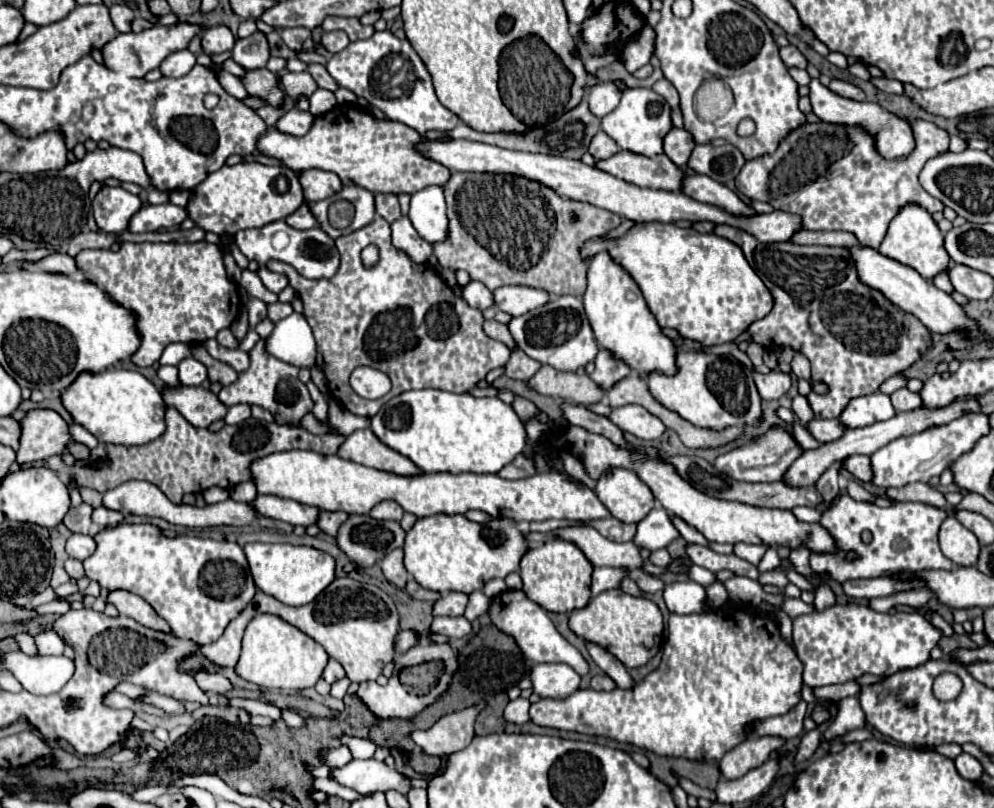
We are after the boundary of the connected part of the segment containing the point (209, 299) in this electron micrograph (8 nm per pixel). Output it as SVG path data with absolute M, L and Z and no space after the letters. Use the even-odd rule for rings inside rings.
M122 242L120 248L114 250L82 250L76 256L78 268L90 282L102 284L112 300L118 304L130 306L138 314L138 330L142 334L142 344L138 352L132 356L132 362L140 368L152 366L162 350L172 342L200 344L206 338L214 338L218 330L228 328L240 312L240 294L238 286L228 280L226 268L222 262L222 252L210 242L196 244L178 244L178 242Z

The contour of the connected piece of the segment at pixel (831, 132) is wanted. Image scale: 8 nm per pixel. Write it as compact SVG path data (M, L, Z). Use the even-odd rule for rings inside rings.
M912 120L908 122L914 132L914 152L910 156L902 156L902 160L886 160L876 150L874 138L862 128L862 126L838 126L828 122L816 122L816 124L802 124L800 128L792 130L776 148L772 154L764 154L760 158L748 160L742 166L742 172L736 176L736 188L744 196L760 202L768 202L776 210L790 212L802 216L802 222L806 230L842 230L850 232L858 238L860 244L870 246L878 250L886 228L890 220L896 216L896 212L908 204L916 202L922 208L926 208L930 214L942 212L944 204L940 200L934 200L918 182L918 174L922 172L926 160L940 156L942 152L948 152L948 132L938 128L936 124L928 120Z

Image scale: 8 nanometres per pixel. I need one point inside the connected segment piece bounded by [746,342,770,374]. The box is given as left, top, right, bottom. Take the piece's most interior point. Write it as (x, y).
(755, 352)

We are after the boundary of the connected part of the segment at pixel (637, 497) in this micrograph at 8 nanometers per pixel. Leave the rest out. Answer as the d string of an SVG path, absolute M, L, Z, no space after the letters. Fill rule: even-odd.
M614 468L602 474L594 490L610 514L626 524L644 520L656 506L650 488L626 468Z

